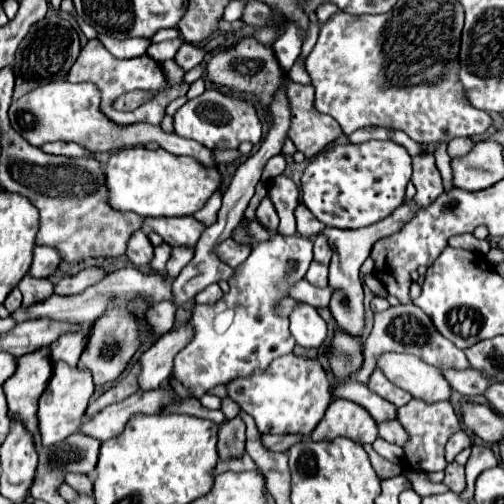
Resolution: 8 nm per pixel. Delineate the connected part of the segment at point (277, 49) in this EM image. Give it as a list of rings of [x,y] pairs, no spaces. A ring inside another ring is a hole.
[[[288,23],[288,31],[284,31],[284,35],[276,39],[276,43],[272,45],[276,59],[280,59],[280,67],[284,67],[284,73],[290,71],[292,63],[300,55],[300,47],[302,47],[302,39],[300,39],[298,25]]]

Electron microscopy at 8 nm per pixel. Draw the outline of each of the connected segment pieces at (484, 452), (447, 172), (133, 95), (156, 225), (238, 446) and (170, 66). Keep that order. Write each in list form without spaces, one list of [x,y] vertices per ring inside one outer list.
[[[474,445],[472,447],[472,453],[470,453],[470,459],[466,463],[466,481],[468,481],[468,487],[460,494],[460,497],[469,502],[474,496],[474,487],[478,475],[486,469],[492,469],[498,465],[498,459],[496,455],[492,453],[490,447],[484,447],[484,445]]]
[[[438,143],[434,149],[436,167],[444,179],[444,189],[452,189],[452,169],[450,169],[450,155],[448,155],[448,143]]]
[[[130,91],[130,93],[120,95],[120,97],[112,103],[112,107],[114,107],[116,111],[132,111],[132,109],[144,105],[144,103],[150,101],[150,99],[152,99],[152,93],[148,93],[148,91]]]
[[[172,217],[172,219],[144,219],[144,225],[158,231],[158,235],[170,247],[188,247],[194,249],[206,225],[194,217]]]
[[[240,417],[226,419],[218,429],[218,455],[220,459],[230,459],[244,453],[246,427]]]
[[[164,61],[162,63],[162,69],[164,69],[164,77],[166,77],[166,85],[176,85],[176,83],[182,83],[184,81],[184,69],[176,65],[176,61]]]

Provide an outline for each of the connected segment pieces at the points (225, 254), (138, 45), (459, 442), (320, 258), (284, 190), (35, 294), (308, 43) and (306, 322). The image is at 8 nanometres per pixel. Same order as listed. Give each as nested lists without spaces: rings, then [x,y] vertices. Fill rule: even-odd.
[[[226,239],[224,243],[220,243],[220,247],[216,247],[216,253],[226,265],[238,267],[246,259],[246,255],[250,253],[250,247],[248,245],[244,247],[242,243],[236,243],[234,239]]]
[[[98,35],[98,41],[108,51],[112,51],[114,57],[136,57],[136,55],[146,53],[146,49],[150,45],[150,39],[138,39],[138,37],[128,37],[128,39],[120,41],[110,35]]]
[[[466,431],[454,433],[454,435],[448,439],[448,443],[446,443],[446,461],[452,463],[454,457],[456,457],[460,451],[468,449],[468,447],[472,447],[472,439],[466,435]]]
[[[314,239],[314,261],[318,263],[330,263],[332,249],[328,247],[326,239]]]
[[[284,175],[275,177],[268,187],[268,195],[278,211],[280,225],[278,231],[282,235],[294,235],[296,233],[296,221],[294,221],[294,209],[300,203],[300,191],[292,183],[292,180]]]
[[[26,275],[18,285],[18,289],[24,295],[24,303],[36,303],[36,299],[44,299],[44,295],[52,295],[54,293],[52,287],[54,285],[50,283],[50,279],[36,279],[32,275]]]
[[[310,23],[310,29],[308,29],[308,37],[306,37],[306,41],[304,41],[304,47],[302,47],[302,57],[306,57],[310,51],[312,51],[312,47],[314,47],[314,43],[316,43],[316,39],[318,39],[318,25],[314,25],[314,23]]]
[[[300,305],[290,315],[290,333],[300,347],[322,349],[328,337],[328,327],[314,307]]]

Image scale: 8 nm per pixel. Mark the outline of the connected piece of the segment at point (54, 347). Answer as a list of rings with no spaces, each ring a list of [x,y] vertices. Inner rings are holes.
[[[84,331],[76,333],[64,333],[50,345],[50,357],[52,361],[66,361],[68,365],[76,365],[82,351],[84,351],[84,341],[86,335]]]

